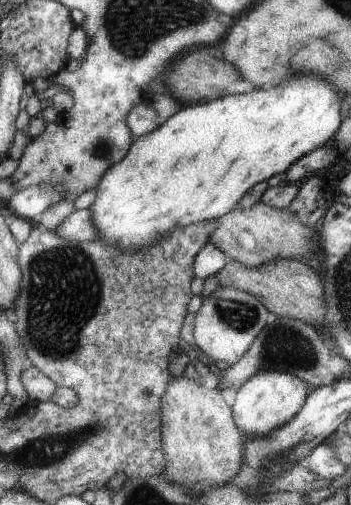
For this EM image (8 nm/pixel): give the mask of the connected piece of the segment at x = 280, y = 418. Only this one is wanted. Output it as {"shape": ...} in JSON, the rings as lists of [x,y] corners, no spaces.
{"shape":[[[262,371],[256,373],[237,392],[233,404],[236,424],[248,439],[267,437],[274,429],[288,424],[307,403],[312,386],[289,372]]]}

